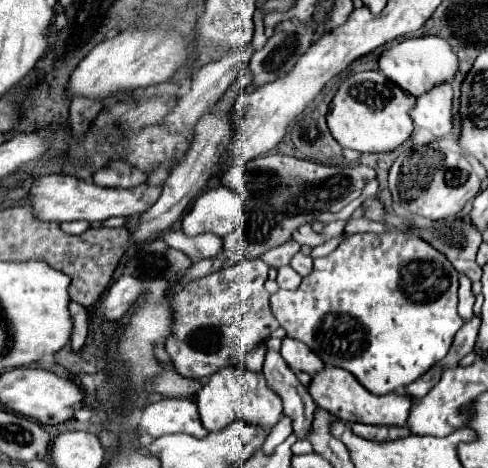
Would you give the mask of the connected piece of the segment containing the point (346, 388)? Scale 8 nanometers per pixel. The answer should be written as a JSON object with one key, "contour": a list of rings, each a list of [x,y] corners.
{"contour":[[[325,367],[319,371],[319,375],[313,377],[311,387],[309,387],[311,397],[315,399],[317,407],[327,409],[331,415],[343,421],[357,421],[357,423],[367,423],[367,425],[407,425],[407,413],[411,411],[413,399],[405,393],[385,393],[383,397],[375,397],[373,393],[367,393],[359,381],[345,369],[331,369]]]}

